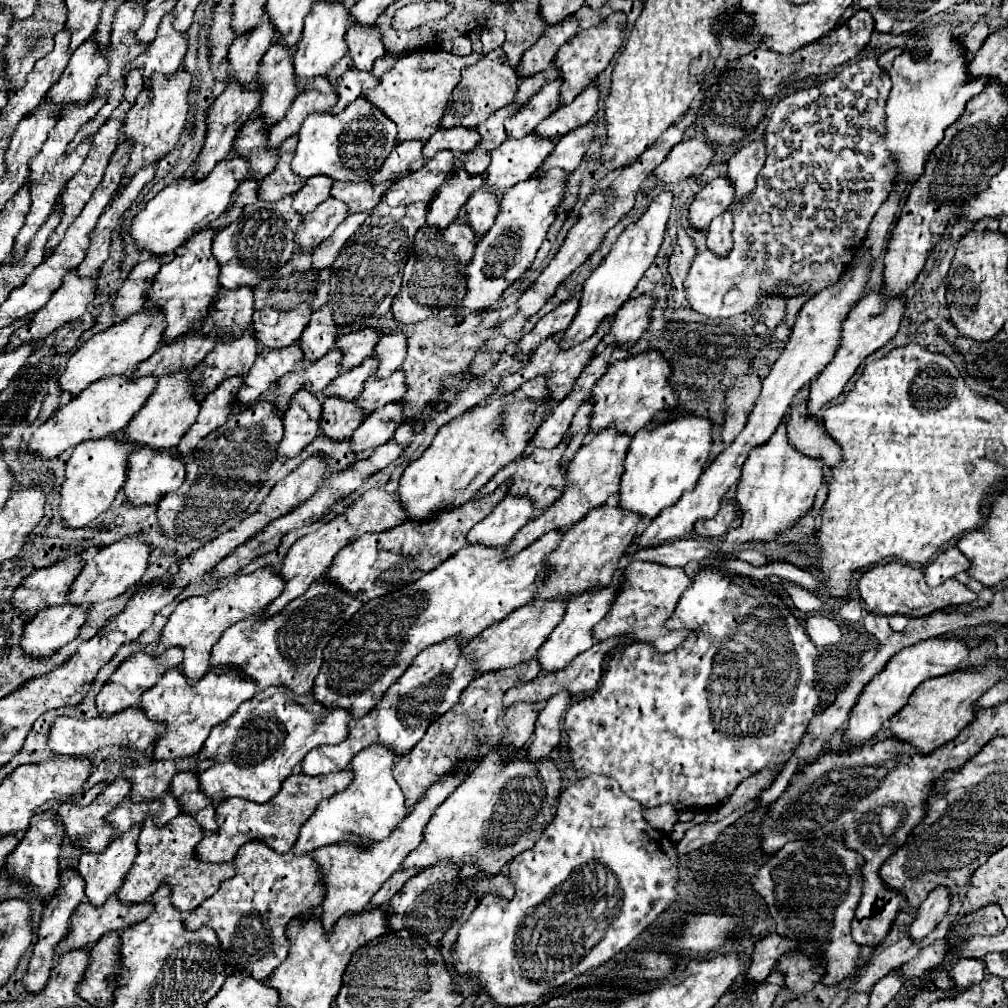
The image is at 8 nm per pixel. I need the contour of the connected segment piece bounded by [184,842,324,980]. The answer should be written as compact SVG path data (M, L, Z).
M260 842L244 844L234 858L234 866L234 878L224 880L214 896L188 912L184 926L186 930L208 926L216 932L226 976L244 972L256 980L266 980L288 954L288 922L294 918L310 918L322 904L324 886L320 882L320 868L316 868L310 854L292 856L292 852L288 852L280 856Z

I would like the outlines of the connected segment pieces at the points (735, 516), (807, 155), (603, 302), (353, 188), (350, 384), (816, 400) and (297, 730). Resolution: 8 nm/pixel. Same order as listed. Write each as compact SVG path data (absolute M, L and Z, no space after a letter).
M722 500L720 512L710 520L698 520L694 524L694 532L702 538L718 538L740 526L740 510L736 502Z
M864 58L864 60L858 60L854 64L842 66L840 76L830 78L830 80L826 80L818 86L812 86L808 90L798 90L798 92L790 94L788 98L784 98L776 104L776 108L770 116L768 128L766 128L766 162L764 162L764 168L760 170L756 190L752 192L752 196L748 196L748 200L744 200L744 204L732 204L730 206L730 212L734 214L734 248L732 248L732 252L726 258L712 256L712 252L708 252L708 250L698 252L692 266L690 266L688 276L684 280L686 298L688 298L688 304L694 312L704 314L710 320L728 318L728 316L734 316L734 314L750 312L752 306L756 306L756 300L760 296L772 294L770 290L774 286L778 286L780 282L788 282L788 284L794 284L794 286L808 284L810 294L818 294L820 290L824 290L830 284L836 284L840 280L842 272L846 270L846 266L850 264L850 260L854 258L858 248L862 246L862 242L866 238L866 230L868 230L876 210L880 208L882 202L886 202L888 190L892 188L892 180L894 180L892 170L896 170L896 164L888 156L888 152L884 148L884 138L882 138L884 136L884 104L888 100L890 86L892 84L888 80L888 72L882 70L874 58Z
M672 192L658 194L654 202L648 206L648 210L644 212L644 216L618 236L616 244L612 246L604 262L584 282L584 290L580 296L580 308L572 324L564 332L564 338L560 340L562 350L568 350L574 344L580 344L586 338L590 338L598 330L600 322L606 318L612 318L622 308L622 304L632 296L632 290L636 288L638 280L644 276L644 272L650 268L650 264L654 262L658 254L658 248L662 244L662 236L666 230L666 222L670 216L670 206L672 206Z
M334 182L330 196L336 200L342 200L348 206L350 214L356 212L368 212L376 208L380 202L380 196L390 188L388 182L384 184L370 184L370 182L352 182L352 184L340 184Z
M366 358L360 366L348 370L348 372L342 372L336 380L332 380L322 390L322 396L324 398L336 396L336 398L344 398L344 400L356 400L356 396L360 396L360 392L362 392L364 380L370 378L374 370L376 370L376 360Z
M870 292L866 298L862 298L846 316L842 322L840 332L840 346L834 354L834 358L828 362L828 366L812 380L810 384L810 396L808 396L808 416L816 416L828 402L838 398L846 386L846 382L854 376L856 368L862 364L862 360L876 350L880 350L888 340L892 340L900 328L900 322L904 318L906 304L900 298L886 300L882 292Z
M266 688L264 692L256 692L256 696L248 702L244 702L236 714L232 714L226 722L216 726L208 740L204 742L202 750L198 752L200 760L212 760L214 764L198 776L200 790L214 802L222 802L226 798L238 796L250 802L264 804L272 800L280 792L280 784L292 776L298 770L298 764L304 760L304 756L322 744L340 744L348 736L348 724L350 716L344 710L328 710L320 706L312 694L308 696L296 696L290 688Z

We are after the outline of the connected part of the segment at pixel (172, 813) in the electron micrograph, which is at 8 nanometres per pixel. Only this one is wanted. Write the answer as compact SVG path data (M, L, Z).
M164 794L164 800L162 800L162 812L160 812L158 824L164 826L164 824L168 824L172 818L176 818L178 814L180 814L180 804L176 804L176 800L172 800L172 796Z

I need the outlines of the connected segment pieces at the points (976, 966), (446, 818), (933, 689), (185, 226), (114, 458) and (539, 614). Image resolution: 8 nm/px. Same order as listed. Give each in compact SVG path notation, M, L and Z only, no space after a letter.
M972 958L958 960L952 966L952 970L948 972L948 976L952 978L952 982L958 990L966 990L966 988L970 988L972 984L978 984L984 978L984 962L972 960Z
M492 750L482 762L472 766L472 774L434 812L424 840L406 856L402 868L424 870L440 862L450 862L456 868L470 864L480 868L484 876L496 876L504 864L532 848L542 836L542 830L556 816L558 796L560 772L552 760L544 758L530 764L524 756L512 756L504 764L498 750Z
M992 660L992 664L988 668L982 668L980 672L966 670L930 678L912 692L908 704L896 716L892 716L888 728L892 736L898 738L900 742L908 742L920 754L930 754L938 746L956 738L958 732L974 720L976 700L1002 678L1004 678L1004 666L1000 664L1000 660Z
M242 158L222 160L204 180L194 180L192 176L186 176L160 190L158 196L152 198L130 224L128 234L134 238L136 248L152 256L174 254L178 246L182 246L196 232L208 228L212 220L216 220L222 212L228 210L232 192L244 180L246 172L248 172L248 162Z
M118 434L74 448L72 456L66 460L66 478L60 486L60 516L66 528L84 528L110 508L126 480L126 464L132 448L130 444L122 444Z
M540 600L522 606L516 612L512 612L512 616L504 618L500 624L494 624L492 628L486 628L480 636L476 636L476 640L468 642L462 650L462 656L476 662L476 676L524 664L536 656L538 648L546 642L550 632L556 628L558 620L562 620L564 612L566 600L554 600L554 604L550 604L550 600Z

